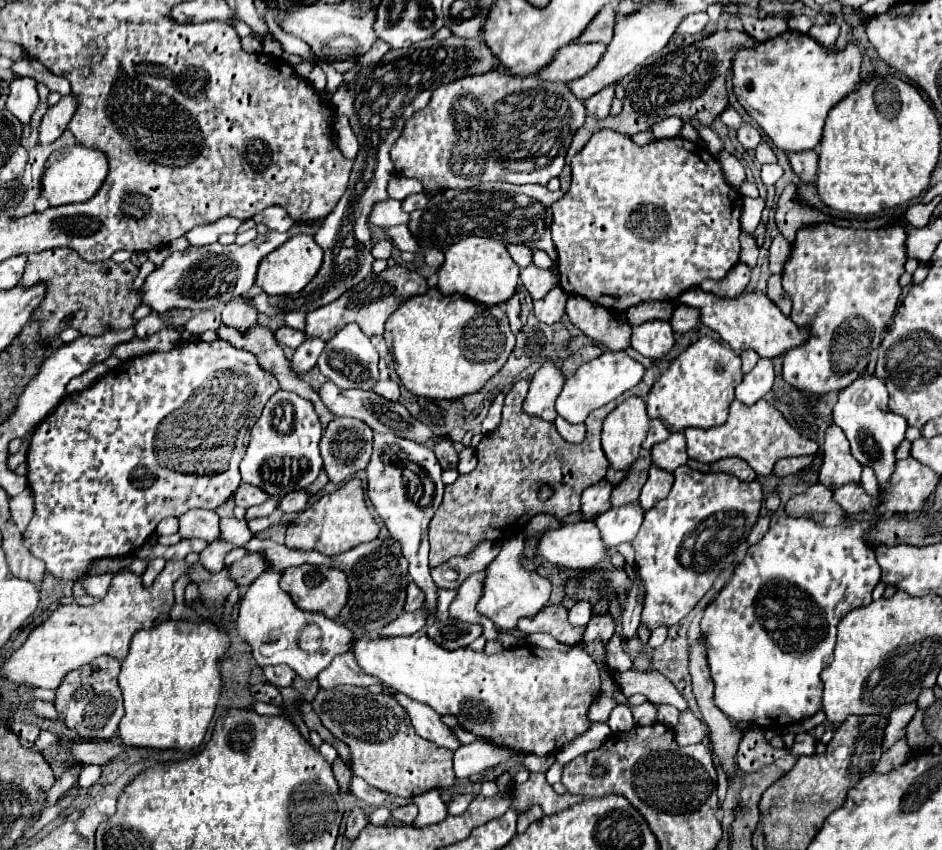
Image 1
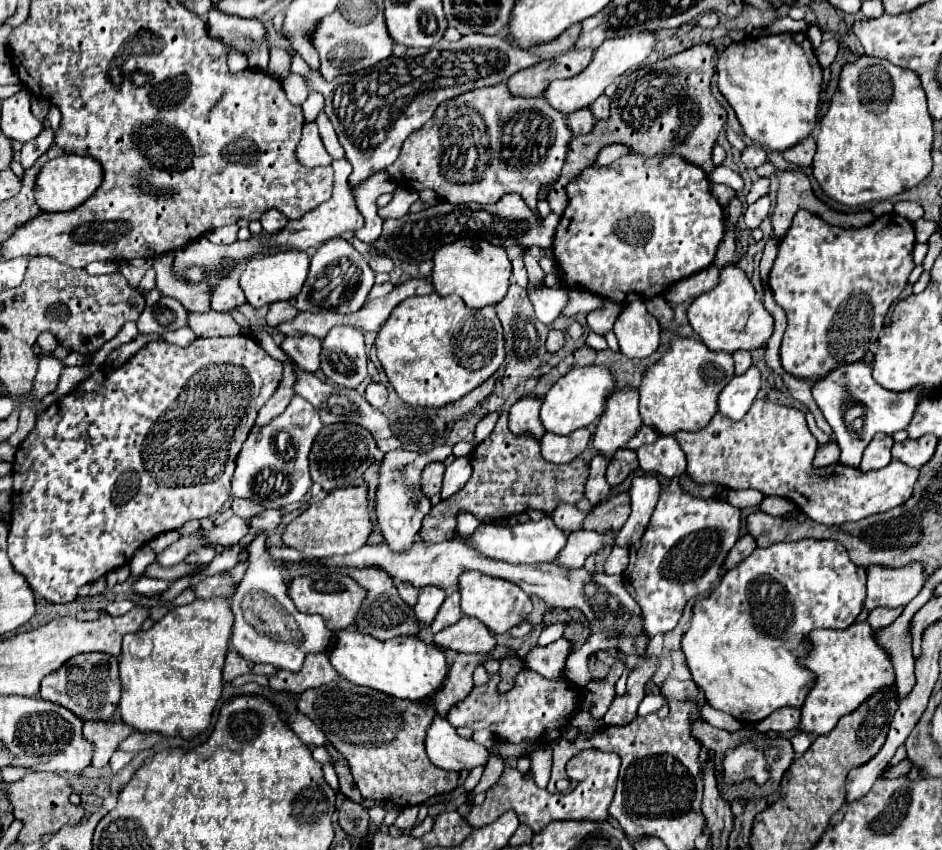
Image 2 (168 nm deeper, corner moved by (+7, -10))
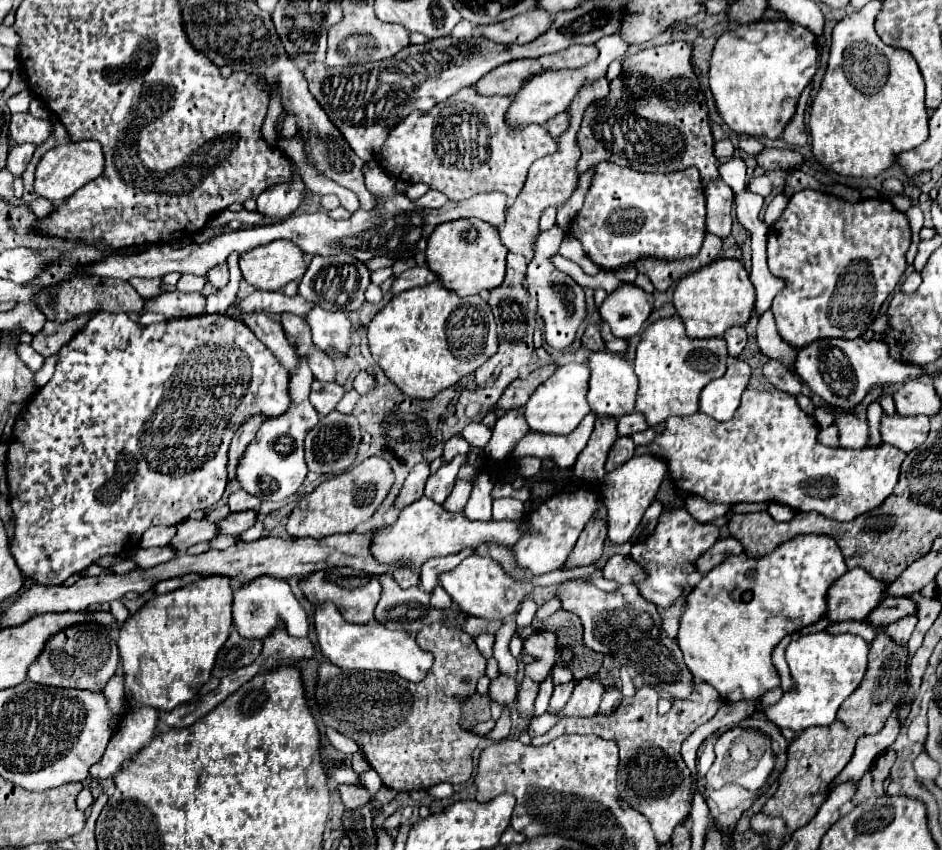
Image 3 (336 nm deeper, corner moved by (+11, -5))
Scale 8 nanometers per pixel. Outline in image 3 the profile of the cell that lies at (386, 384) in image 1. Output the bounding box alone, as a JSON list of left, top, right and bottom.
[353,371,375,395]

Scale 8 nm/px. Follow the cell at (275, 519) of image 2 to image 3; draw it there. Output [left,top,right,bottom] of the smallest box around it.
[217,511,255,535]

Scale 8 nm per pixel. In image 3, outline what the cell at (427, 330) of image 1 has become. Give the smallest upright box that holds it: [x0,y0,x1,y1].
[367,283,497,399]

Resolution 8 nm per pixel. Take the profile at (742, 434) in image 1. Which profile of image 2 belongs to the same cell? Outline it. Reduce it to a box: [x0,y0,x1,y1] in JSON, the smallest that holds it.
[675,400,921,526]

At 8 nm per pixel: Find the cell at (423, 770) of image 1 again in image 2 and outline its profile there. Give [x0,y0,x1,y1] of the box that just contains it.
[297,680,459,808]

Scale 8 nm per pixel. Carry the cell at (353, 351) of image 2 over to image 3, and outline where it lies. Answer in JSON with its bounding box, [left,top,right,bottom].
[305,305,353,353]

